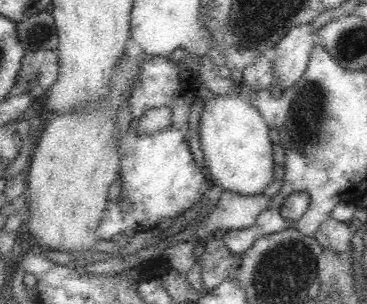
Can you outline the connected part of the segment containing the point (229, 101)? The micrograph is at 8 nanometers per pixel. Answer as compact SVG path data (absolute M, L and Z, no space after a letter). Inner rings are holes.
M218 96L205 103L199 127L205 166L210 169L211 183L223 190L253 196L264 192L275 181L270 127L258 109L241 96Z

